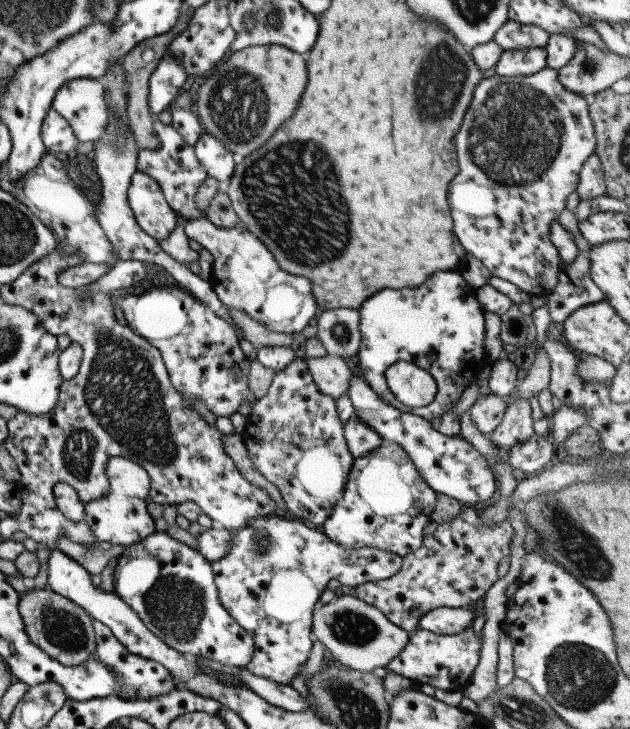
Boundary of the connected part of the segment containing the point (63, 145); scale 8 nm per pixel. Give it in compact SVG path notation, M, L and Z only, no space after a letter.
M49 109L40 126L40 140L49 153L68 153L77 145L69 123L53 109Z

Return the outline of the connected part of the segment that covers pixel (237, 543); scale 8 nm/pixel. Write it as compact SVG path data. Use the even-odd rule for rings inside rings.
M272 515L255 518L235 530L225 556L210 566L221 606L254 642L253 656L245 668L255 676L290 685L300 666L307 660L311 648L312 610L319 603L319 596L327 582L340 580L343 586L356 587L358 584L383 580L397 573L401 562L402 558L395 553L379 549L345 549L303 523Z

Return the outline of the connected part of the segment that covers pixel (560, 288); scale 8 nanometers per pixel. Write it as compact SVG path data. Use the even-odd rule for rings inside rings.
M580 252L571 263L563 265L555 287L546 297L551 322L563 322L580 306L604 301L603 293L590 279L587 254Z

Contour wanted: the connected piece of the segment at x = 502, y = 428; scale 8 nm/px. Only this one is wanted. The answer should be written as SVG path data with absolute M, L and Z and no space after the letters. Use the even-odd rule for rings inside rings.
M527 399L509 401L499 424L487 435L497 447L509 450L510 446L532 437L532 416Z

